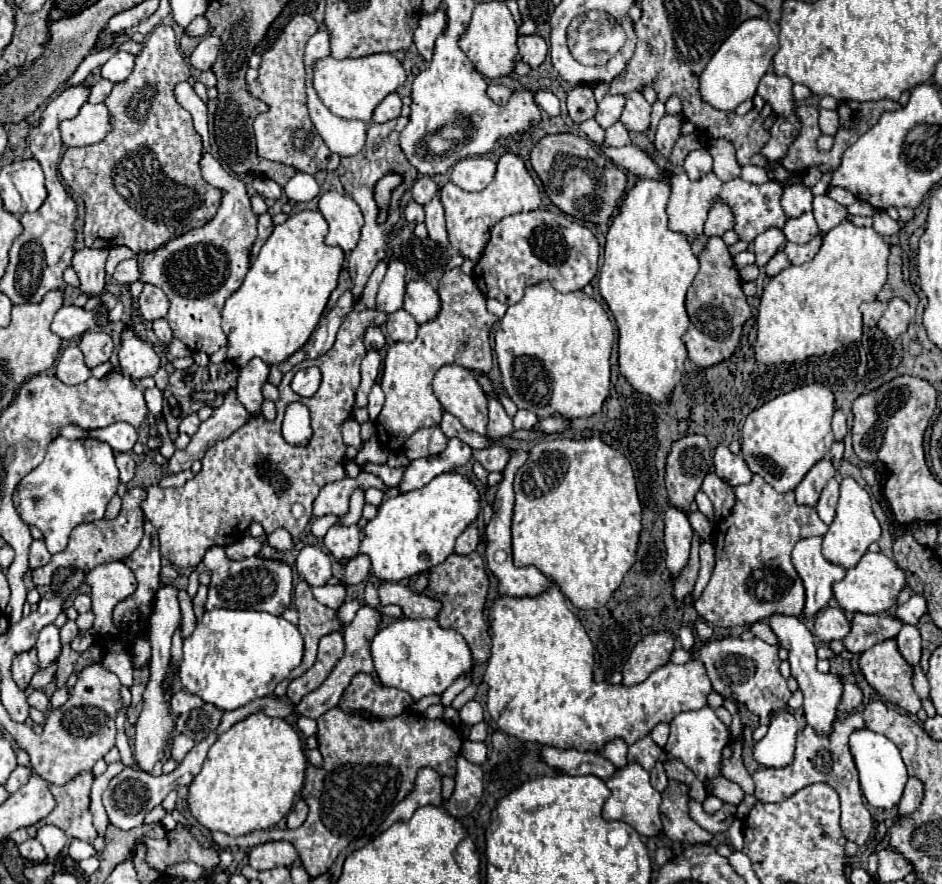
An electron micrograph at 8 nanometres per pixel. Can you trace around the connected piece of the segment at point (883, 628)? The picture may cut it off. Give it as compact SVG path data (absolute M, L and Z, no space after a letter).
M856 613L852 619L850 633L844 637L842 643L850 653L860 655L862 651L874 647L876 643L894 639L898 635L900 627L902 627L900 619L890 617L890 615Z

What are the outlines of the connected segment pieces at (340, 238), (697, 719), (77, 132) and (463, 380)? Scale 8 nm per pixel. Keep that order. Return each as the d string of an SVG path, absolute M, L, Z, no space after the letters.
M328 191L320 197L318 209L330 225L326 243L338 245L338 247L342 247L344 253L350 253L356 247L362 225L364 225L360 207L354 203L354 199L350 195Z
M702 707L698 711L684 711L676 715L670 723L670 734L664 748L666 759L680 759L698 781L712 789L712 783L722 773L722 751L730 741L730 729L716 717L710 707Z
M86 103L82 105L80 113L74 119L60 123L62 143L66 147L94 145L100 139L104 139L108 131L110 131L110 123L108 123L108 109L104 103L100 105Z
M444 365L434 377L434 393L444 411L456 415L464 427L480 435L486 433L488 397L478 381L478 373L460 365Z

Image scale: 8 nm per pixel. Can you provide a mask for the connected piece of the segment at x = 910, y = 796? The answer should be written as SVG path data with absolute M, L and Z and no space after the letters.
M910 777L908 783L906 783L902 801L898 805L898 813L900 815L910 815L912 811L916 811L918 805L922 803L922 797L924 797L924 785L922 785L922 781L918 777Z

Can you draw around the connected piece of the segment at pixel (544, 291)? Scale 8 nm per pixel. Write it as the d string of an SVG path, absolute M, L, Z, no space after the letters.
M550 283L526 287L520 303L508 307L494 331L494 351L502 373L502 385L518 409L536 413L538 419L560 415L564 419L590 417L602 411L610 391L610 349L614 343L612 323L598 301L582 291L560 293Z

